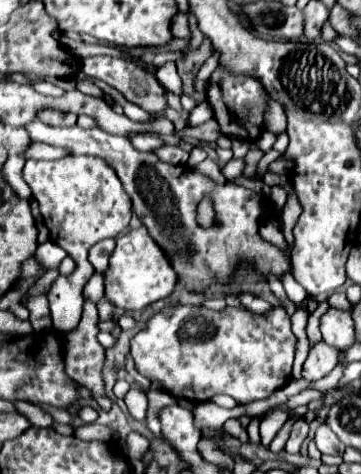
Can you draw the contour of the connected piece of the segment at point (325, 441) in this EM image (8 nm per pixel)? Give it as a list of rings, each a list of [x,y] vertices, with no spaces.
[[[325,424],[319,426],[319,430],[315,434],[315,444],[317,444],[317,448],[319,448],[321,454],[343,456],[343,444],[339,442],[339,438]]]

